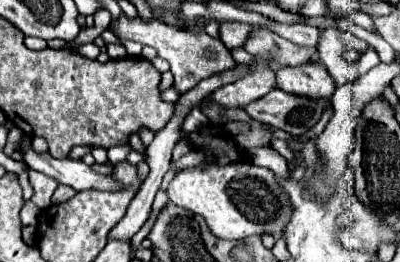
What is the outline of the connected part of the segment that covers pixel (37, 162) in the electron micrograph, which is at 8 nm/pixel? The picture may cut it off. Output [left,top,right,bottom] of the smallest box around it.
[24,145,118,191]

